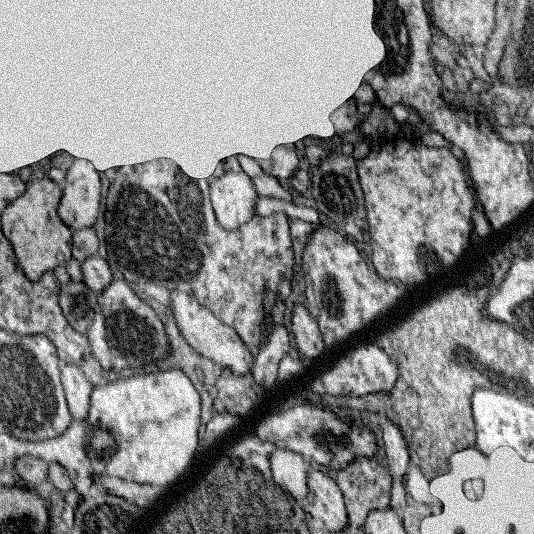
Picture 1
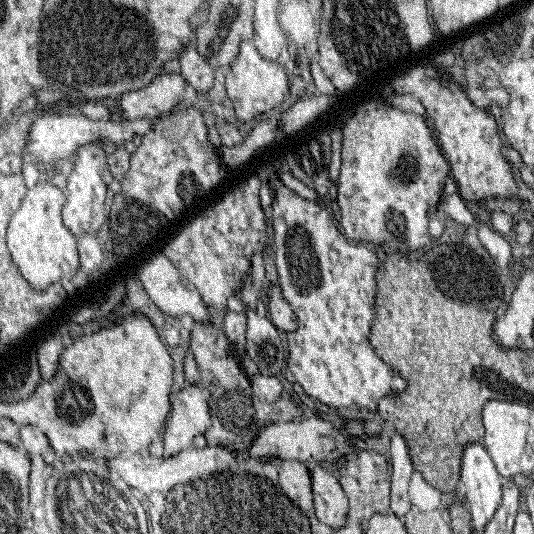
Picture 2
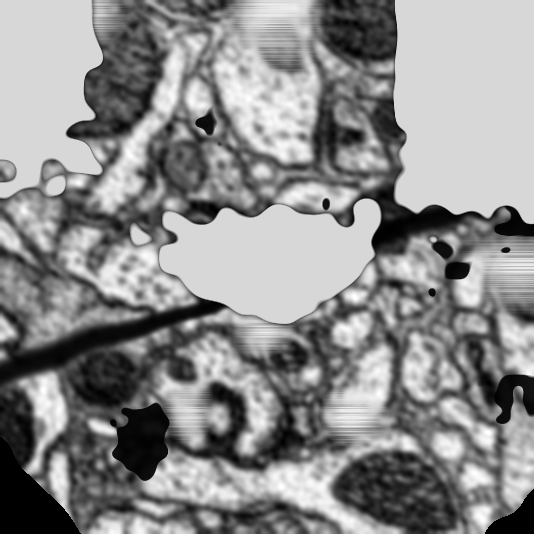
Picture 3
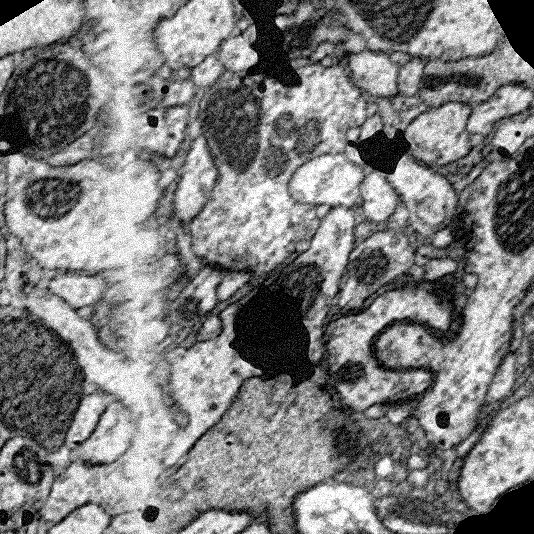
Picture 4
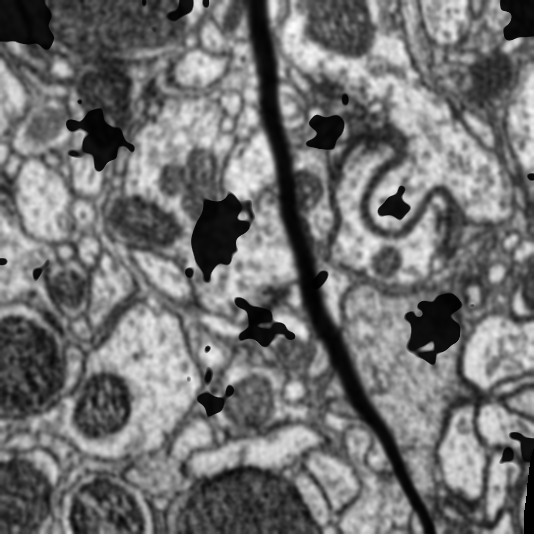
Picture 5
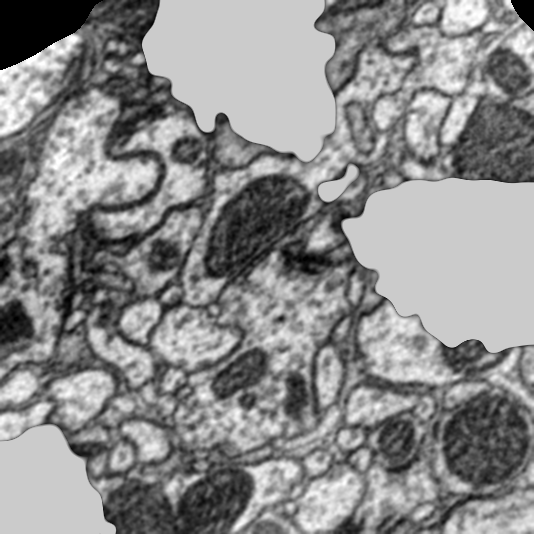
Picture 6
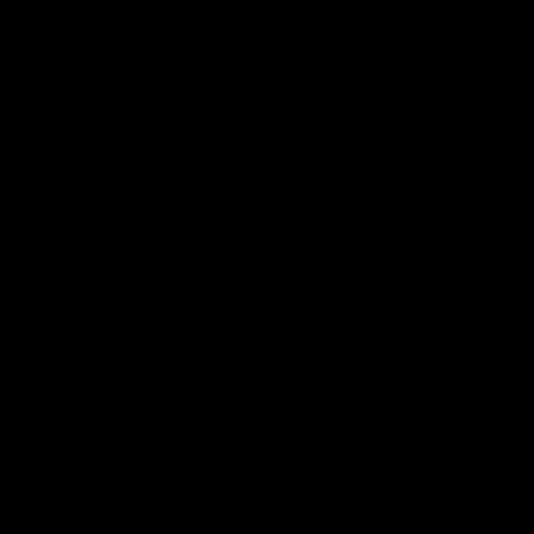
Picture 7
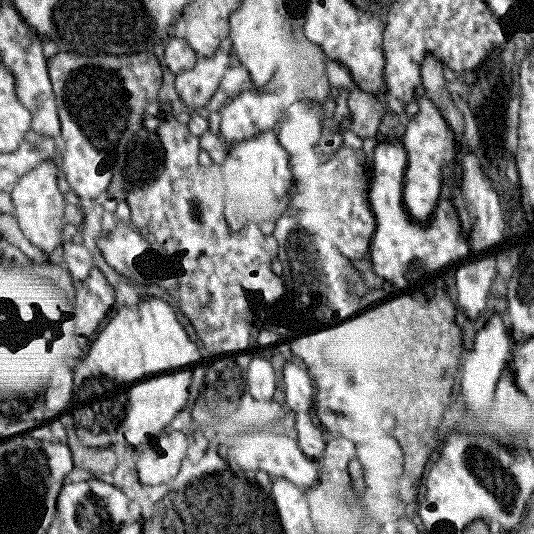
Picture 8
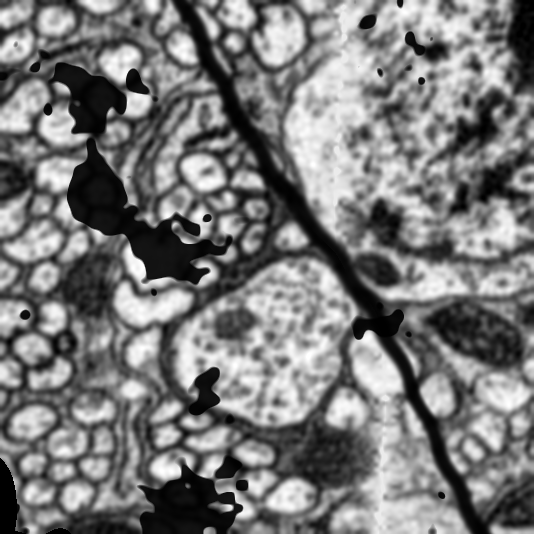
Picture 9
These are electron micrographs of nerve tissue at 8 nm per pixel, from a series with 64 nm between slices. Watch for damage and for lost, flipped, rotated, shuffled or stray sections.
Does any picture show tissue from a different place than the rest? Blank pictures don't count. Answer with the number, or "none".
9

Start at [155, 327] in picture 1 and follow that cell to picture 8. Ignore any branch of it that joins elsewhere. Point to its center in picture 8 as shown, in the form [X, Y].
[95, 298]

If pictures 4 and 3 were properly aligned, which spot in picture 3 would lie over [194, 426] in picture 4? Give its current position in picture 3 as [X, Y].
[95, 273]

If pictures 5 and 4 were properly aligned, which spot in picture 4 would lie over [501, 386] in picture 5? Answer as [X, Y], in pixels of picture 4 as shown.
[297, 533]

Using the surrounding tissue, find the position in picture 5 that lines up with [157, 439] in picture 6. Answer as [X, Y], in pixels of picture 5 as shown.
[204, 76]

